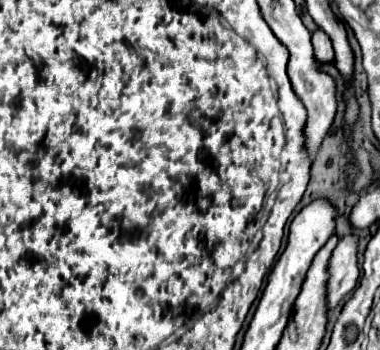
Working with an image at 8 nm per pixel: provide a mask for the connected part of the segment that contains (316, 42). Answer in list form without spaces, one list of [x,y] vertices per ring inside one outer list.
[[[319,27],[311,33],[311,39],[313,39],[313,49],[315,49],[317,61],[329,63],[329,61],[333,59],[333,45],[331,45],[331,39],[329,39]]]

